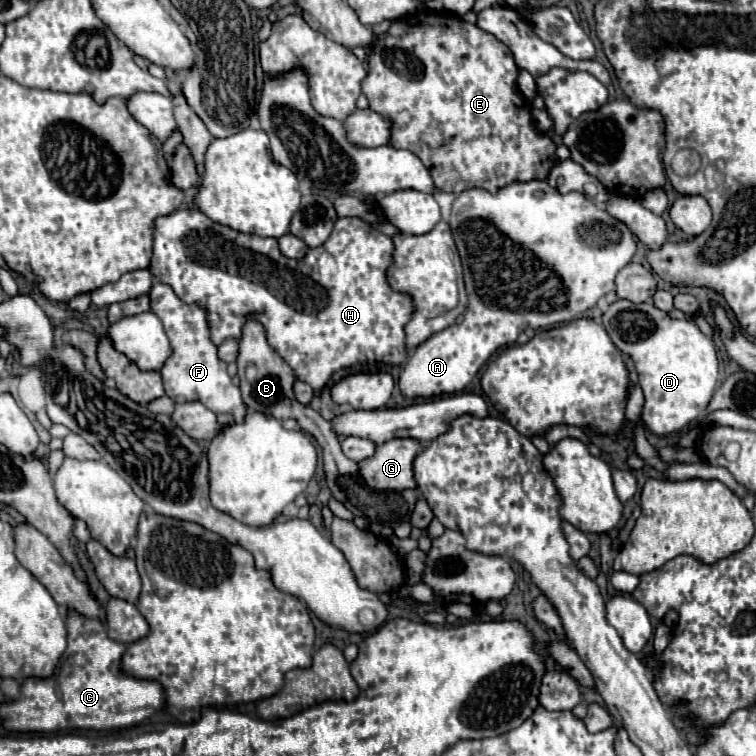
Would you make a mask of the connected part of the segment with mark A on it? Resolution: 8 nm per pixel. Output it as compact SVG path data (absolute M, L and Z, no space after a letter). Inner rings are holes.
M545 180L515 182L501 188L497 194L483 188L463 190L453 202L449 226L463 262L469 306L461 324L453 324L429 336L413 350L399 376L399 390L405 398L431 398L461 392L493 352L517 342L525 324L529 328L543 328L579 318L585 310L593 308L601 296L615 290L617 272L631 262L637 250L635 236L623 222L617 222L607 210L589 202L581 192L561 194Z

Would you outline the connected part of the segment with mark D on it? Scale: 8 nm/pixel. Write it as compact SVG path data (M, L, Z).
M615 300L609 306L609 310L603 314L603 326L609 338L613 340L613 344L623 354L629 354L635 362L635 368L639 372L639 386L645 394L641 422L645 424L647 430L651 430L653 434L671 434L671 432L681 430L695 418L701 418L707 412L707 404L717 384L719 360L717 360L713 340L707 338L691 318L673 320L667 316L667 312L655 308L651 302L635 304L629 300Z

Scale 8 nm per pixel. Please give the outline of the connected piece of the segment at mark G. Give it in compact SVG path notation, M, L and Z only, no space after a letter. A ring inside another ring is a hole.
M393 438L377 446L371 458L359 462L363 482L373 490L407 490L417 488L413 460L425 448L415 438Z

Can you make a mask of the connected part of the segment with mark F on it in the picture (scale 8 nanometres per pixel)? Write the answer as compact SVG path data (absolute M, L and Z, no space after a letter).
M155 282L151 292L151 312L163 322L165 334L173 346L173 358L163 366L161 378L165 386L165 394L173 402L201 402L213 412L227 412L235 418L235 422L243 422L251 408L243 402L239 386L231 384L227 376L227 364L217 358L217 346L213 346L207 328L207 314L197 304L185 304L169 284Z

